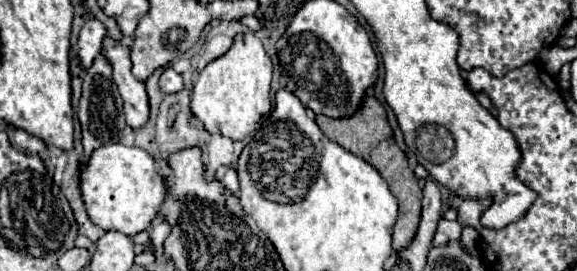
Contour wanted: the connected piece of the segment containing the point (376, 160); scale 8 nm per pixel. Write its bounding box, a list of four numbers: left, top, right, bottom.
[315,95,421,251]

